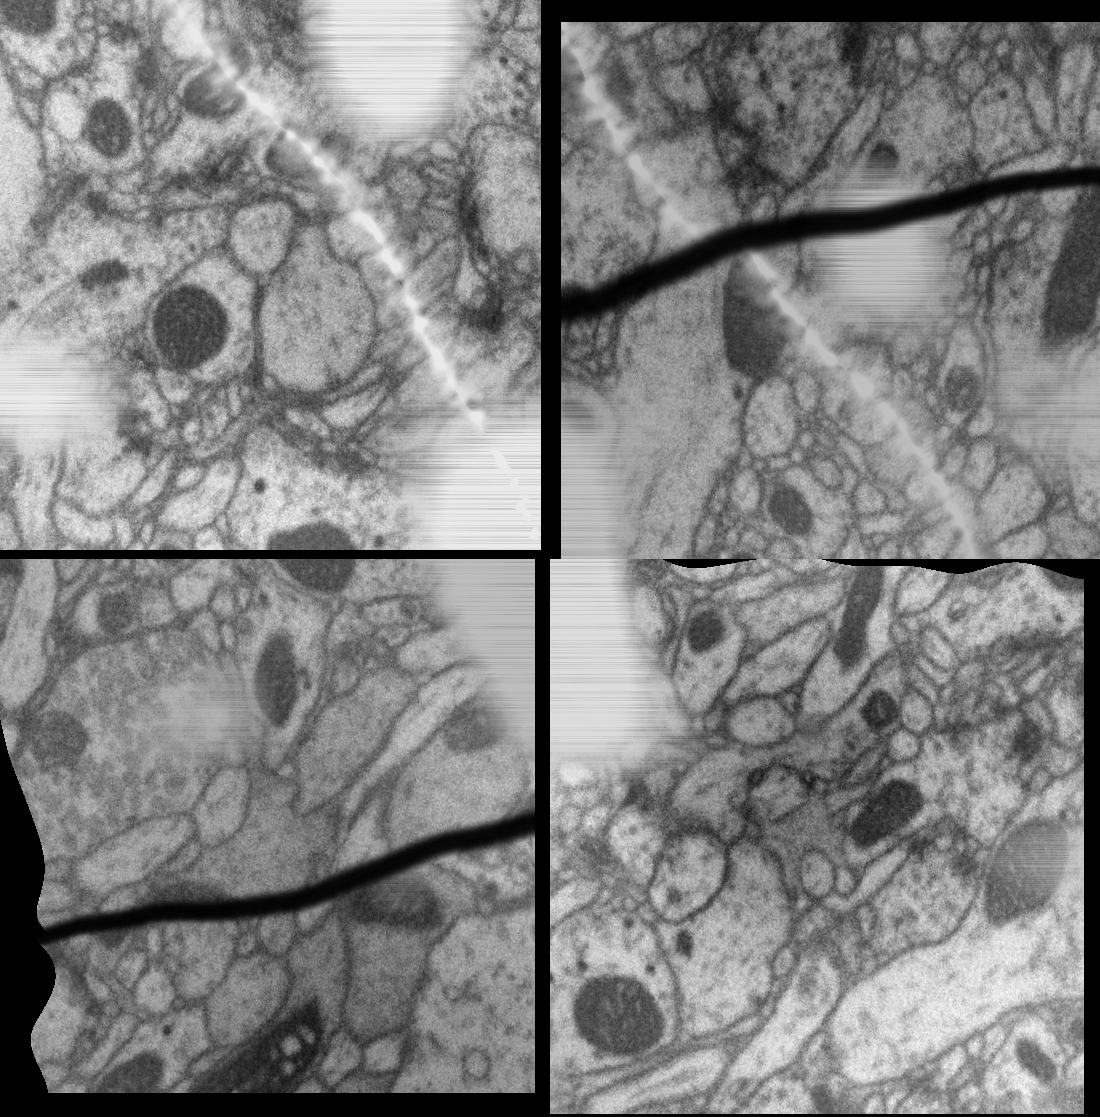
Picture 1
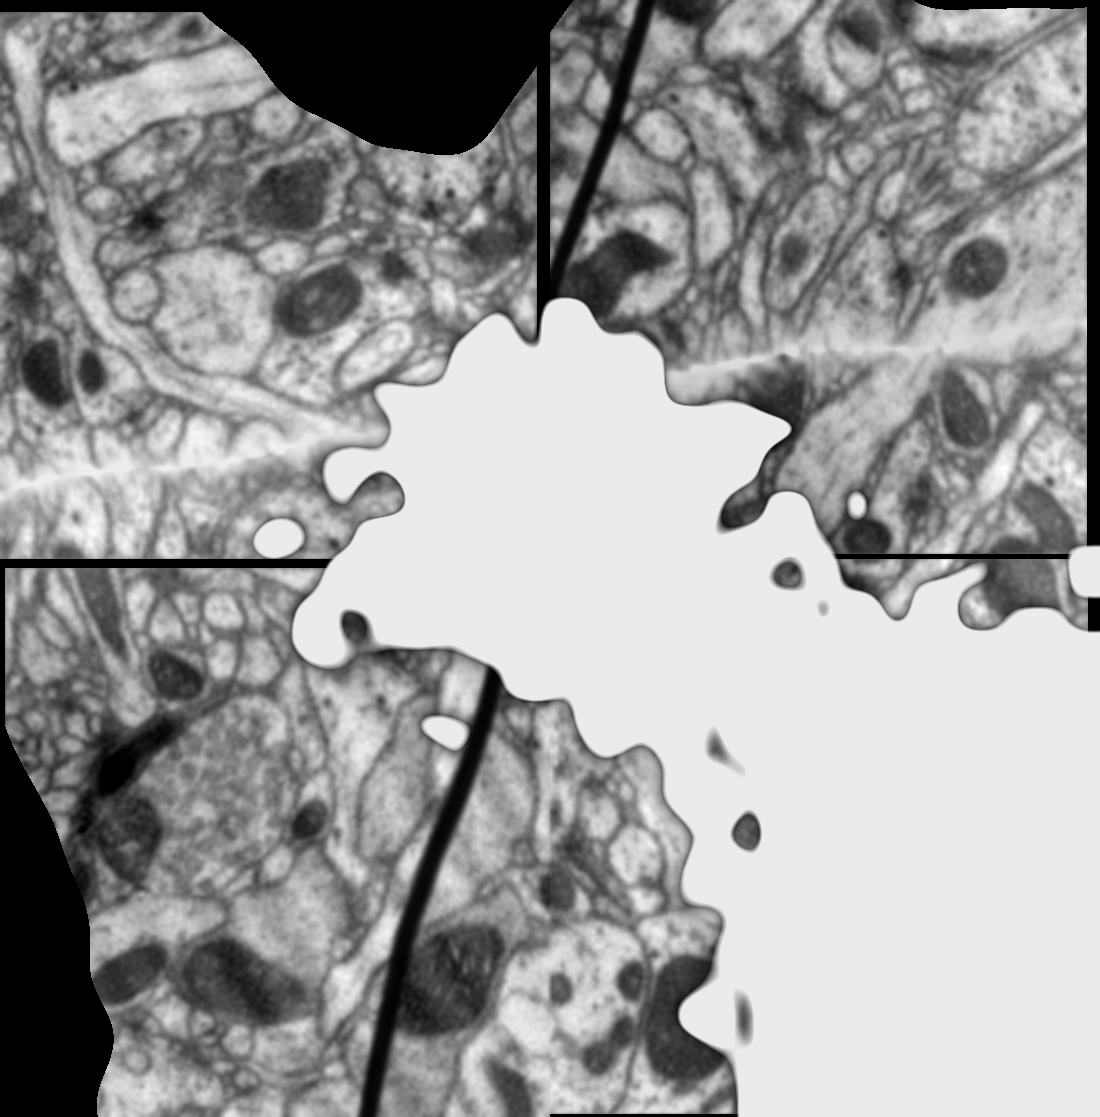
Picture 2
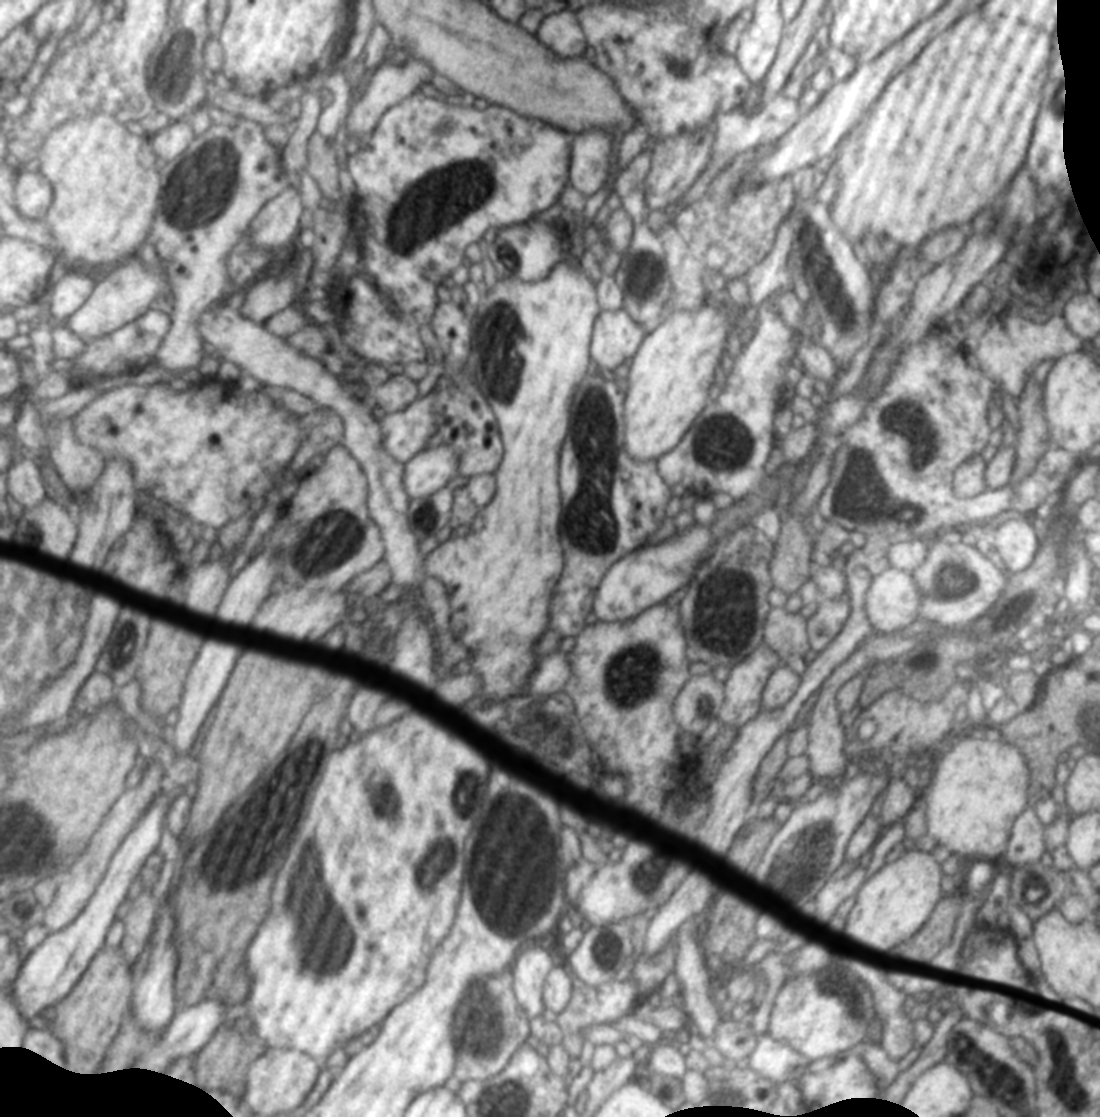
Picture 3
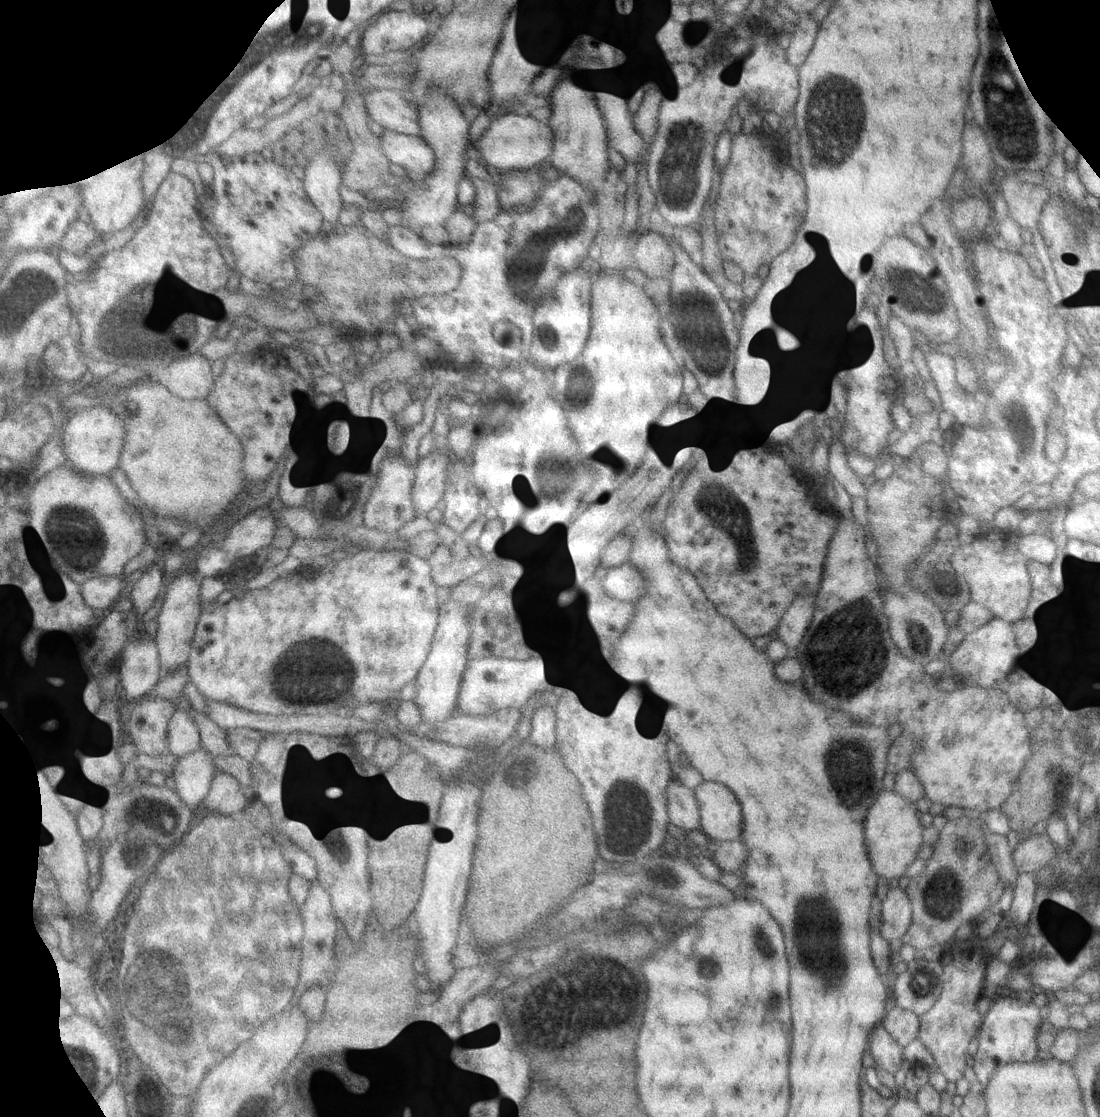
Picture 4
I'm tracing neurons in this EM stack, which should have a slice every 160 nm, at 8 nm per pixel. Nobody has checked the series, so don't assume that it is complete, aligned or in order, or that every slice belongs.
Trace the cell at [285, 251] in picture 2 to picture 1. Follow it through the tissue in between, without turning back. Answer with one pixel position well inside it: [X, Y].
[355, 233]

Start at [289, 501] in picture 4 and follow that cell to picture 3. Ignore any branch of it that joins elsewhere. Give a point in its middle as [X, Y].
[276, 225]

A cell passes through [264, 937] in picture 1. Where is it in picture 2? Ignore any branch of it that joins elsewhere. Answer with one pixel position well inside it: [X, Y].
[361, 1052]

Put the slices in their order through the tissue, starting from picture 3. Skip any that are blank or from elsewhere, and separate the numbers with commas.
3, 2, 4, 1

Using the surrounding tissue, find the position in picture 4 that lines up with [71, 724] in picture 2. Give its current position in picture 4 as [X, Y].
[50, 903]

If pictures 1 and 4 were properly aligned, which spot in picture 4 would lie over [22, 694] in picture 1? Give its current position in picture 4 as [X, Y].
[105, 960]

